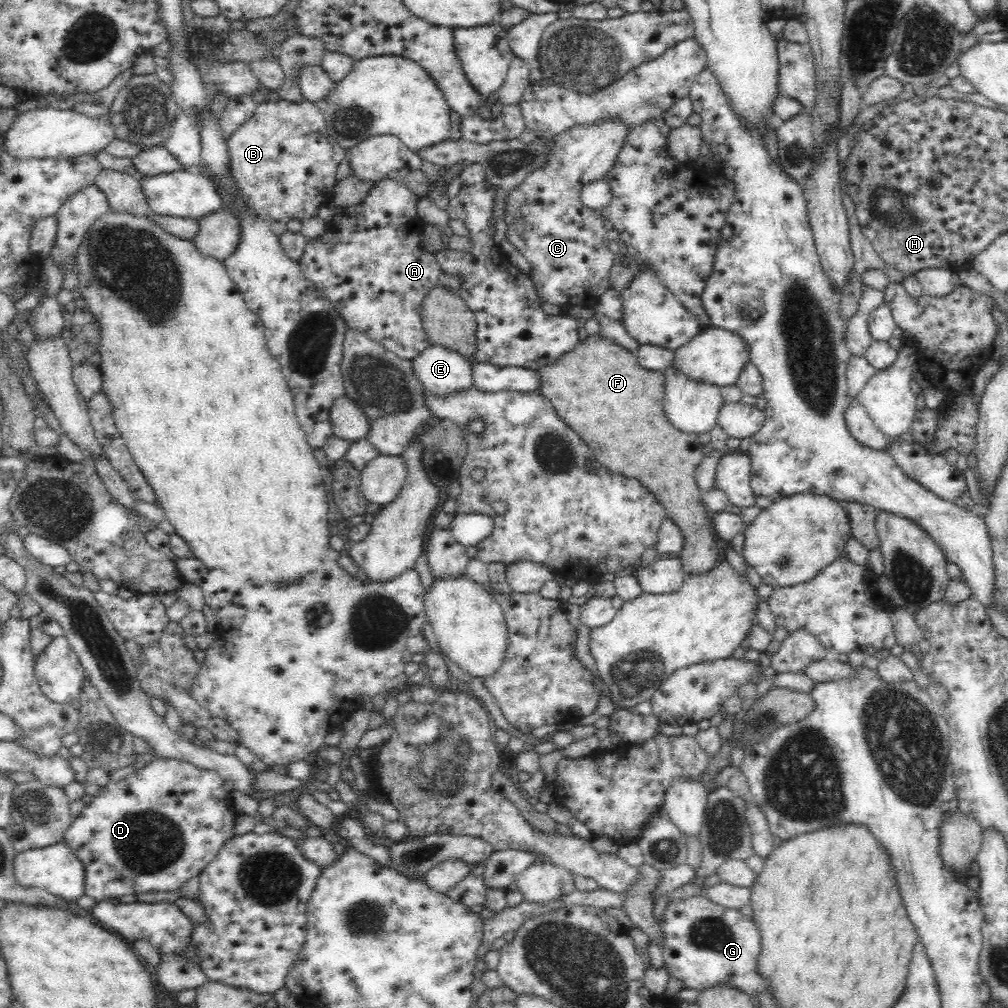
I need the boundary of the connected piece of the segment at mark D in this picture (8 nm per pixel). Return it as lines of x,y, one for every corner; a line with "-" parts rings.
153,758
147,762
144,768
134,770
132,774
123,780
108,781
99,788
98,794
91,797
91,801
85,803
84,808
76,818
72,819
68,830
62,835
61,842
78,857
84,867
84,896
90,896
94,900
110,900
120,898
125,894
144,894
144,892
172,892
179,889
190,878
198,876
202,869
215,857
215,854
222,848
226,841
235,835
234,819
237,815
233,807
231,791
227,791
223,785
224,780
212,770
197,768
191,762
175,758

